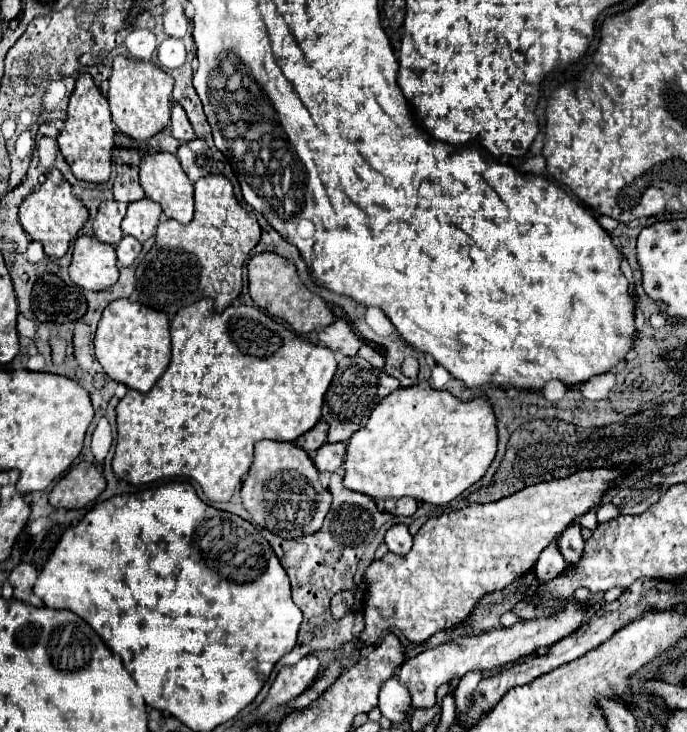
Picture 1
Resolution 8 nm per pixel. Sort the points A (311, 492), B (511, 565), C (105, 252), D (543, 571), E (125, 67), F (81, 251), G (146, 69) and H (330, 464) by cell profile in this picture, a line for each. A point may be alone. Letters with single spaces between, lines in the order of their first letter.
A
B
C F
D
E G
H

